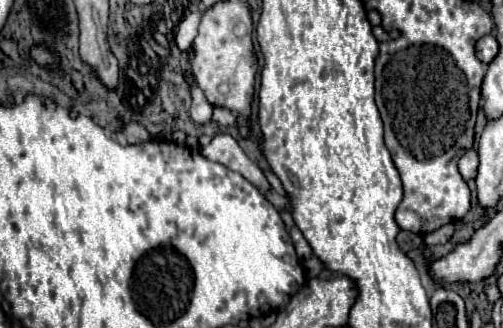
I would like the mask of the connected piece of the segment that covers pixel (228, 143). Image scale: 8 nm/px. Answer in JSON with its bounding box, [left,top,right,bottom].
[202,134,270,192]

